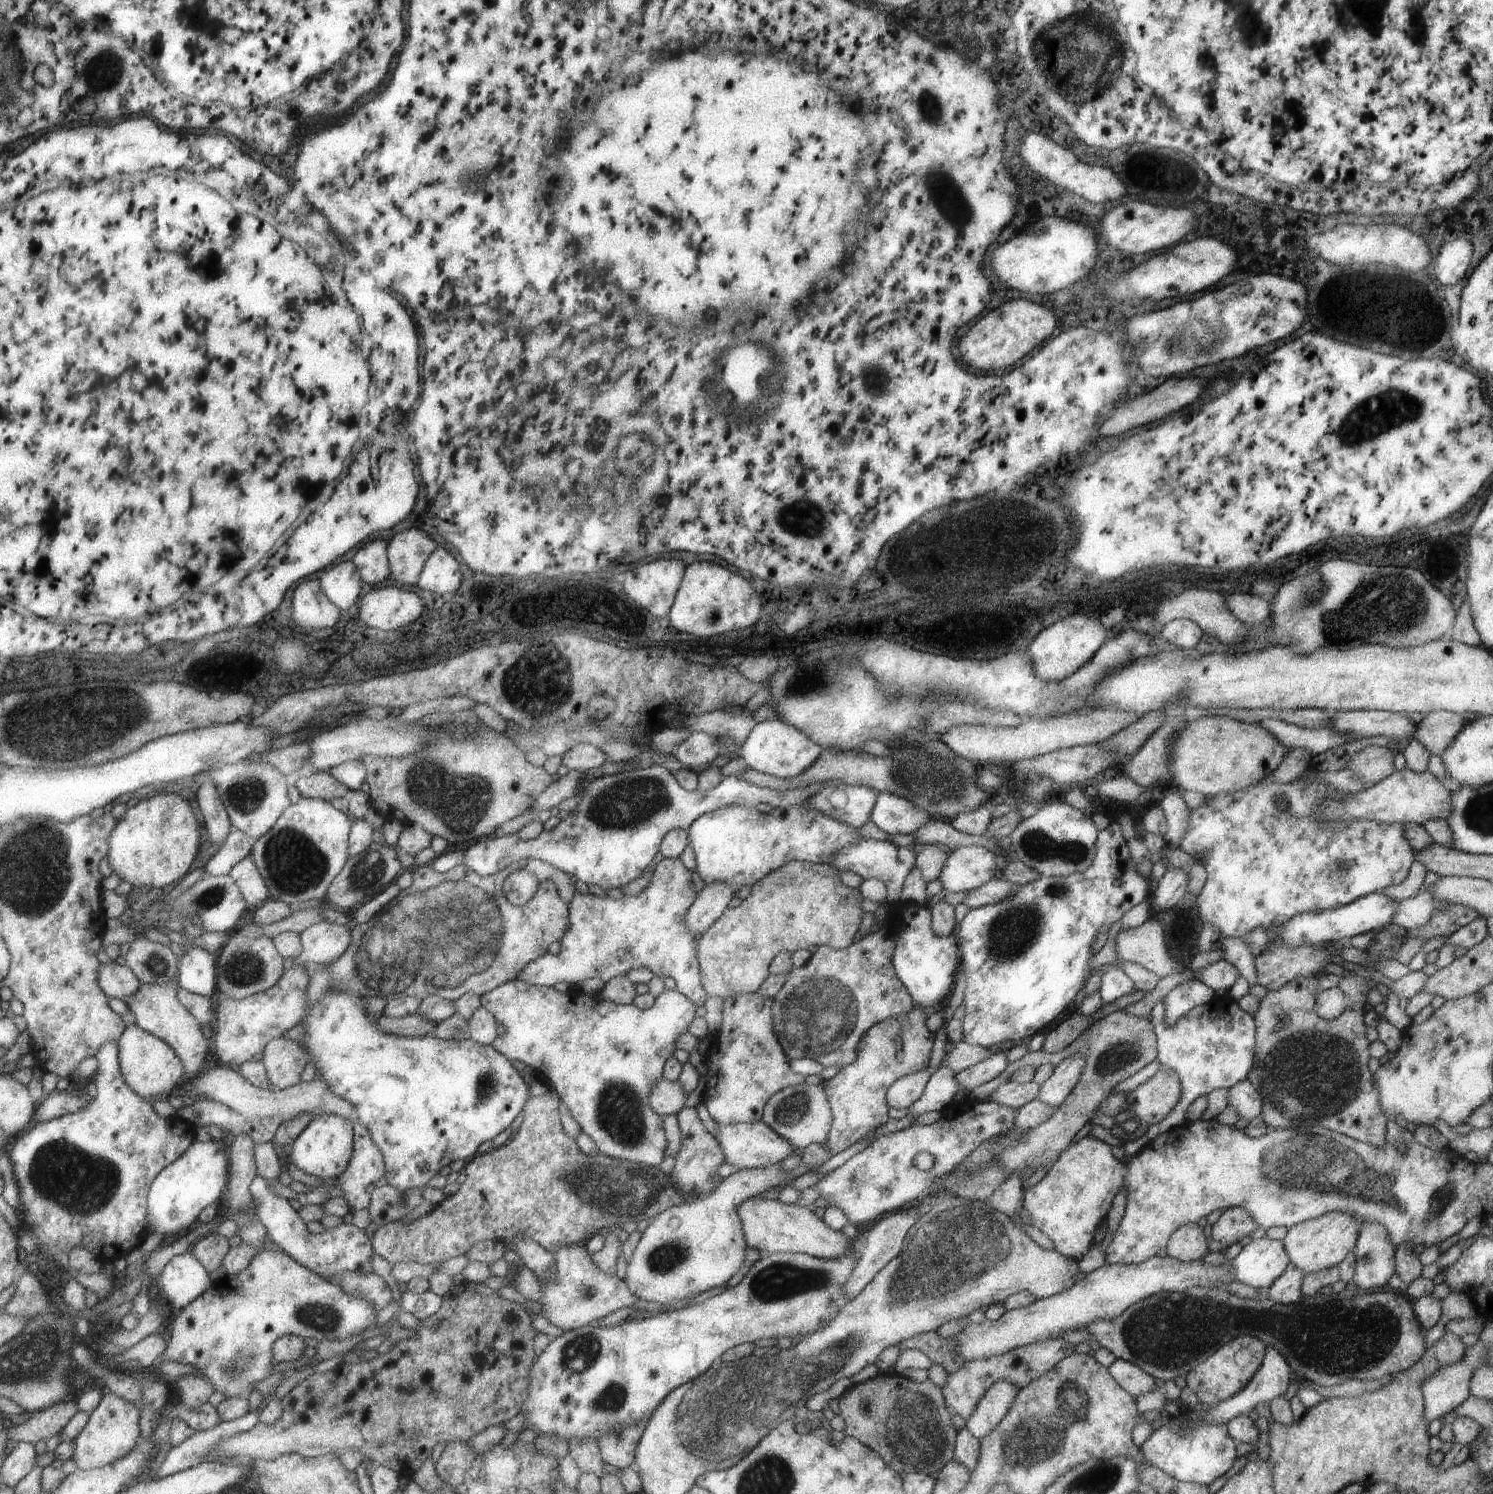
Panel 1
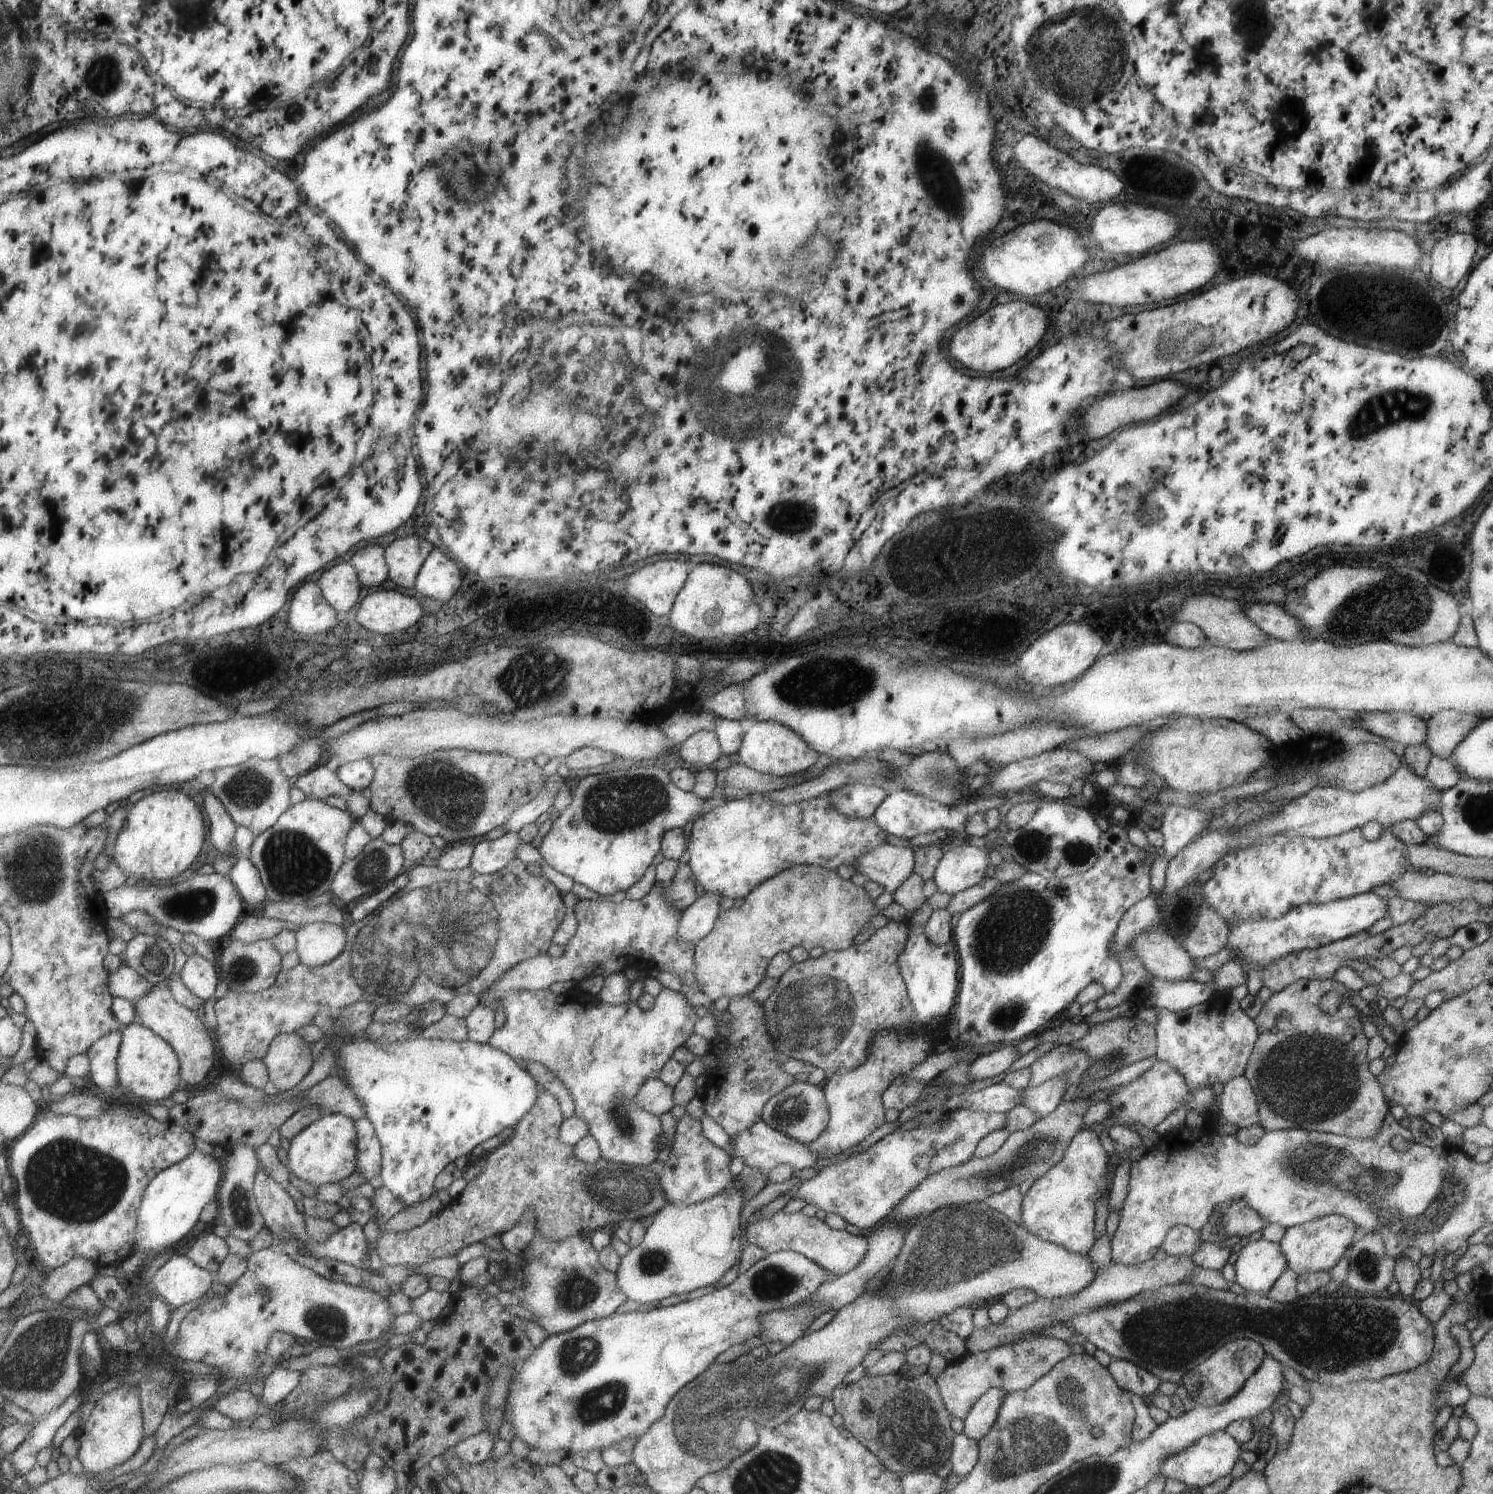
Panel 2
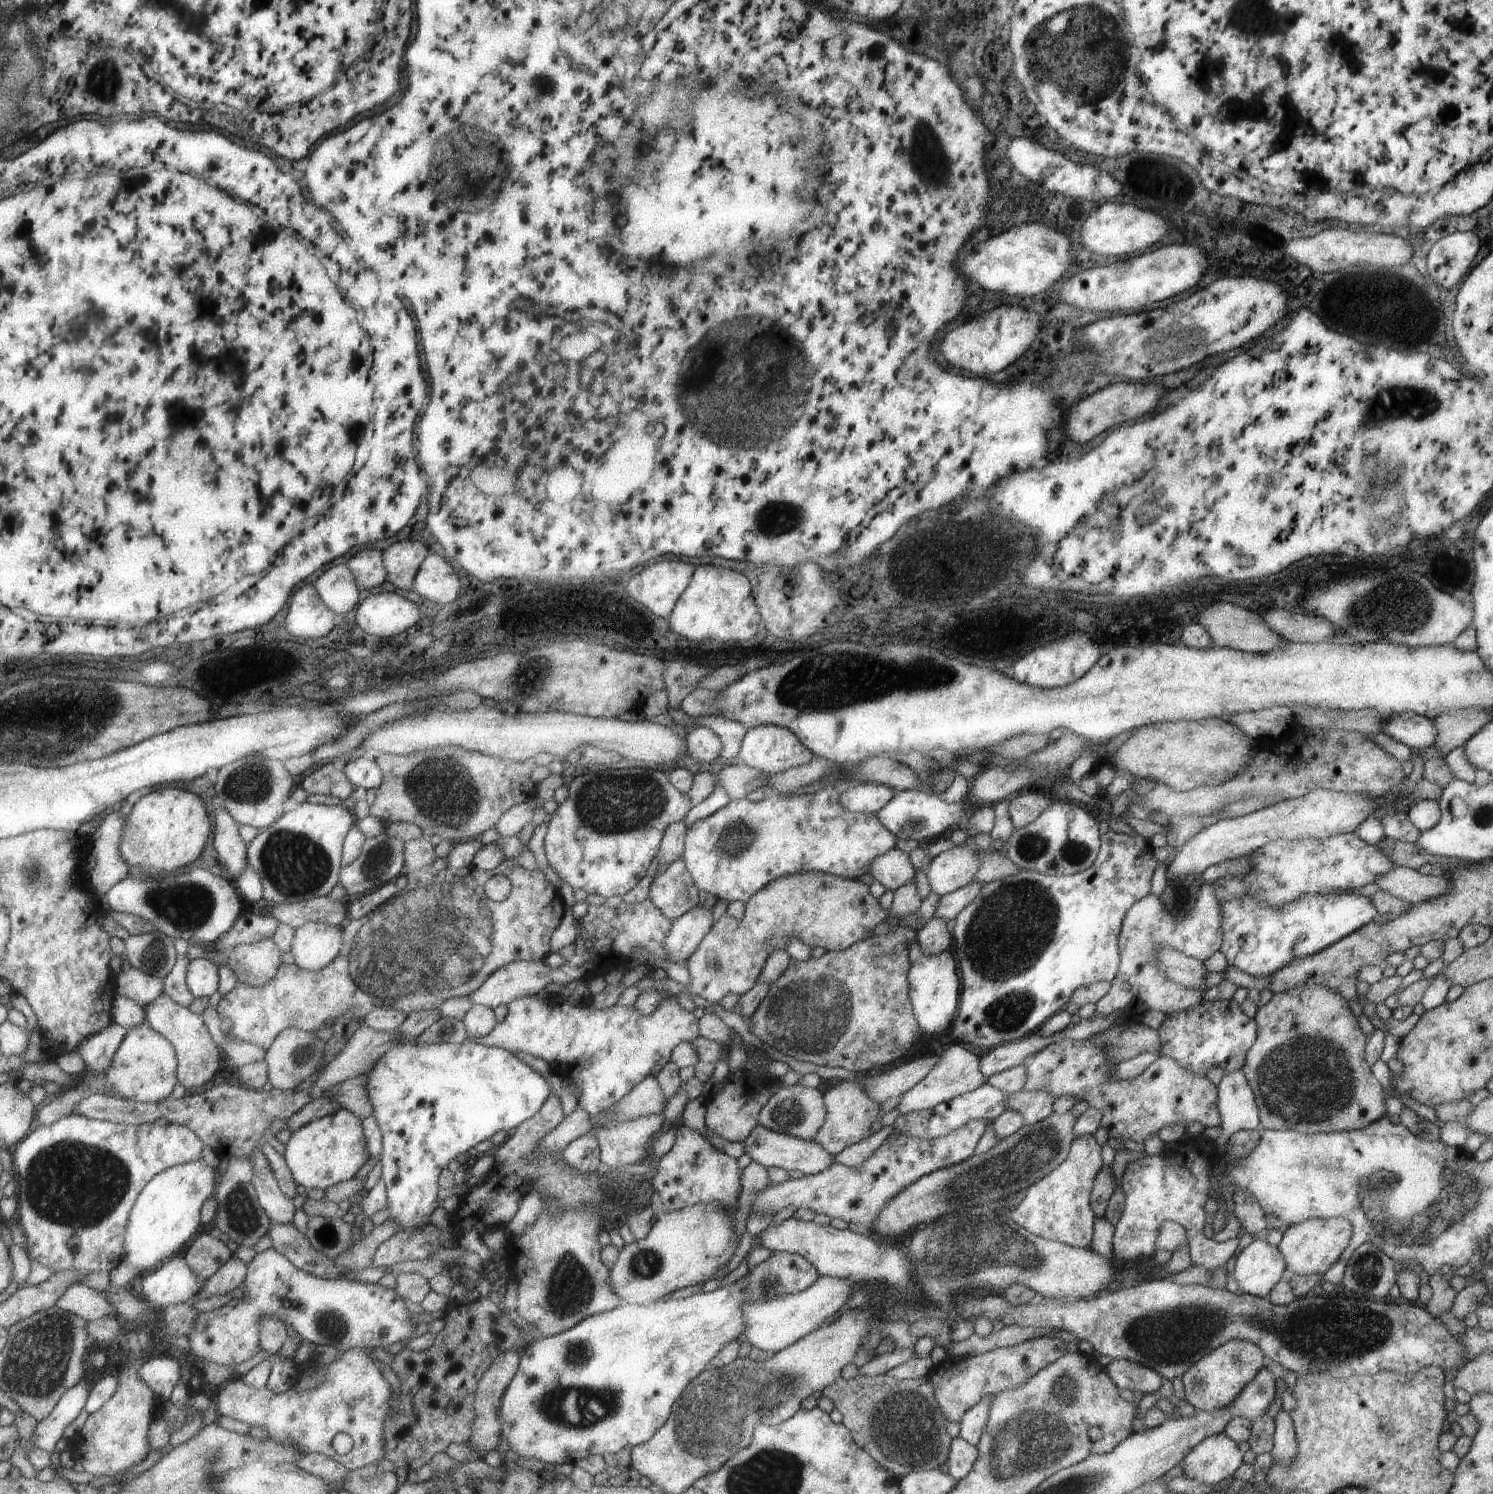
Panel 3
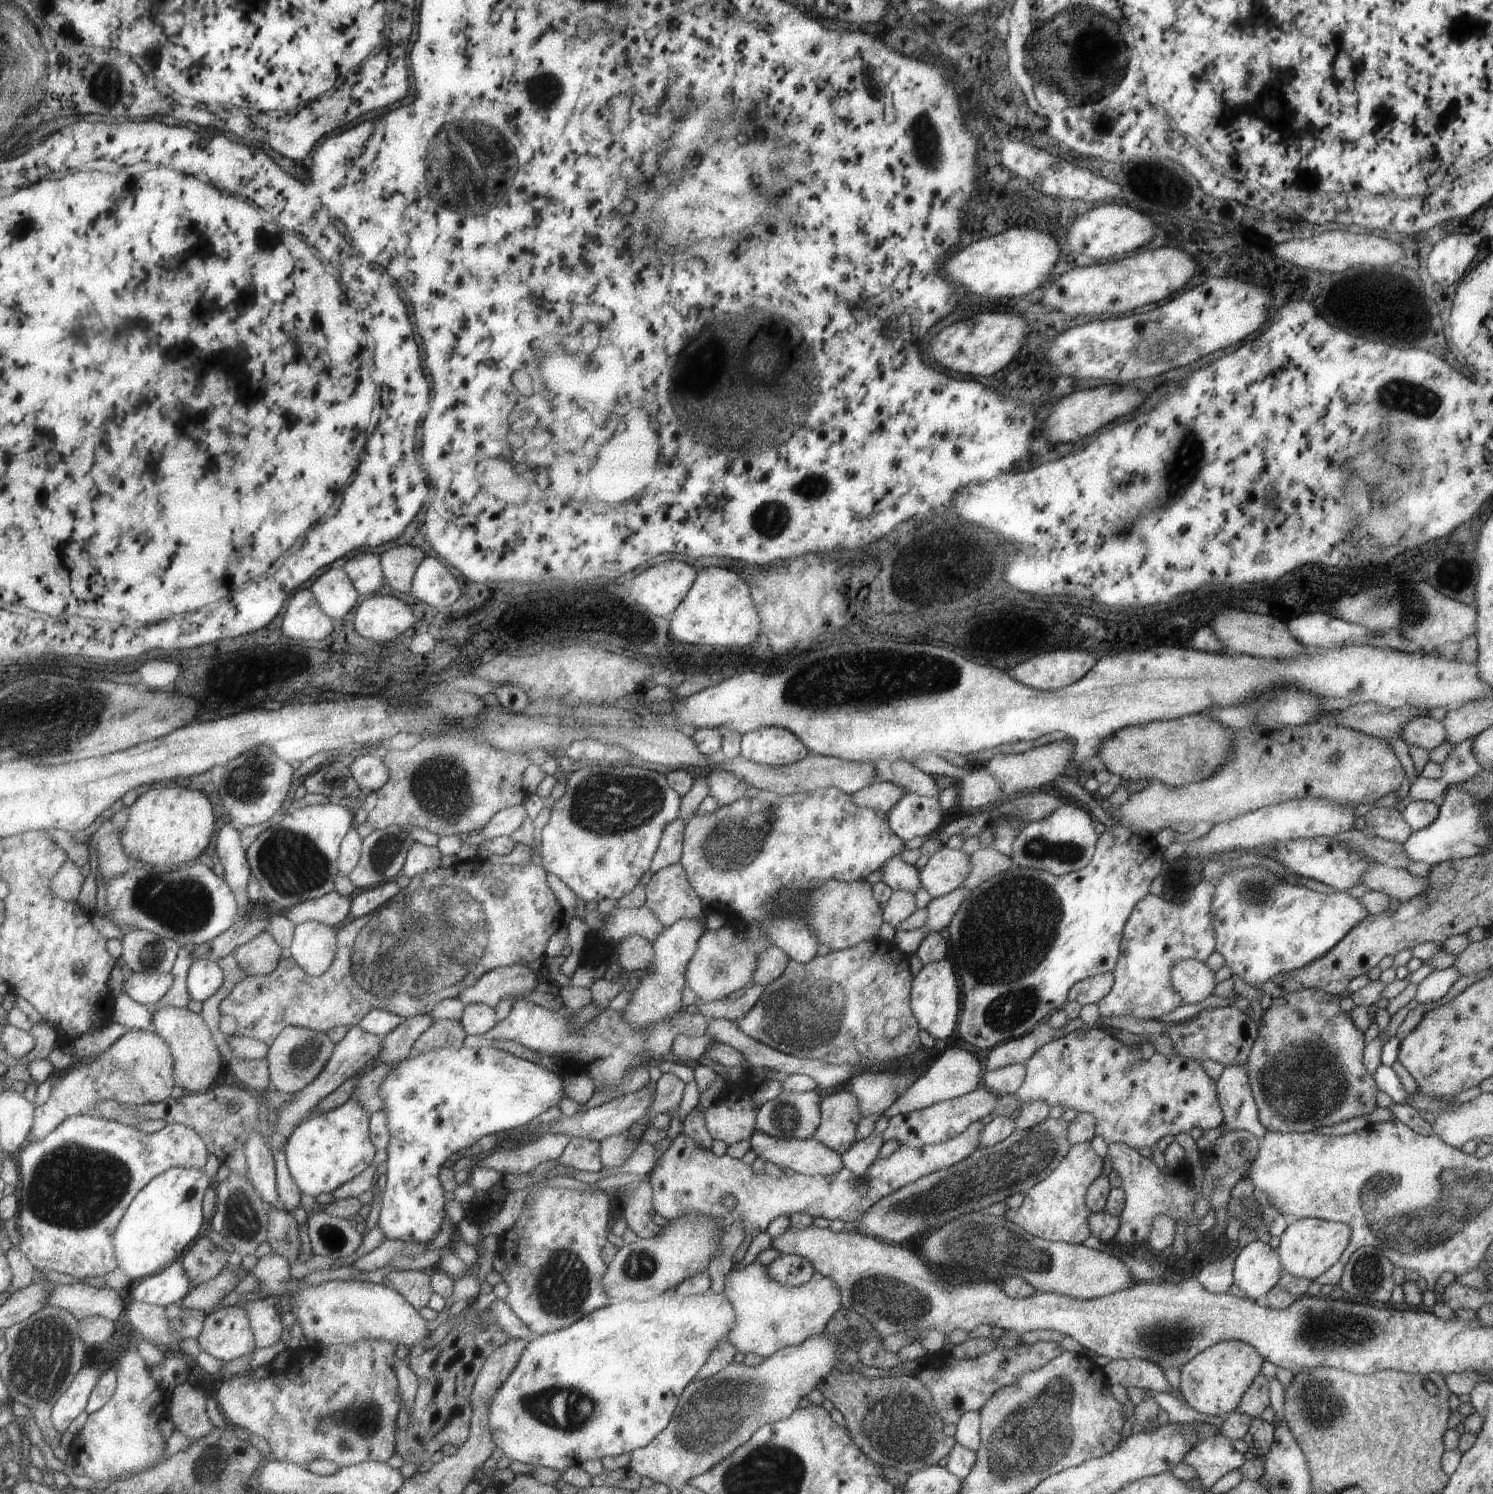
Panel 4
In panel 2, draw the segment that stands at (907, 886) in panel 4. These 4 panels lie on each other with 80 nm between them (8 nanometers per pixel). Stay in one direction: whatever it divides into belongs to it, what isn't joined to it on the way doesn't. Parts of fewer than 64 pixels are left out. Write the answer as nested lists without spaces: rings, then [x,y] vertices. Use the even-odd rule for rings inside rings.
[[[885,843],[857,856],[857,866],[853,864],[853,867],[856,873],[892,894],[913,873],[914,856],[911,848],[897,848]]]

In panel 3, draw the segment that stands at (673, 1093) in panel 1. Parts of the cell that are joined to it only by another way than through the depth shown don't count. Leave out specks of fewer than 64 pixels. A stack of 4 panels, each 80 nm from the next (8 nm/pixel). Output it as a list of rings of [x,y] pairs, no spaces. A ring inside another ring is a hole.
[[[649,1075],[643,1078],[639,1084],[636,1084],[633,1090],[630,1090],[629,1094],[626,1094],[625,1098],[622,1098],[615,1107],[612,1107],[610,1114],[605,1117],[610,1119],[632,1119],[643,1115],[661,1115],[665,1105],[666,1098],[656,1077]]]

